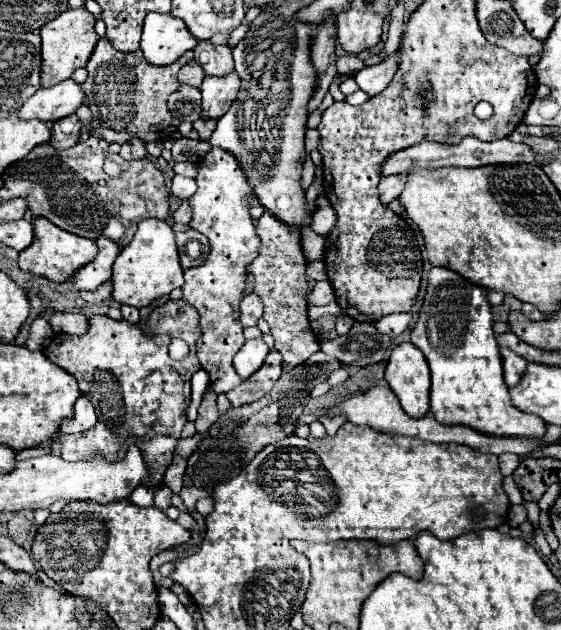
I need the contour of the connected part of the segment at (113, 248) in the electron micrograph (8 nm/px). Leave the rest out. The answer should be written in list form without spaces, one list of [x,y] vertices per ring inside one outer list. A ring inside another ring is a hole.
[[[102,237],[98,239],[98,255],[94,261],[86,263],[84,267],[80,267],[72,279],[68,279],[68,287],[72,291],[96,291],[104,281],[108,281],[112,277],[112,265],[114,265],[114,259],[118,257],[120,253],[120,247]]]

